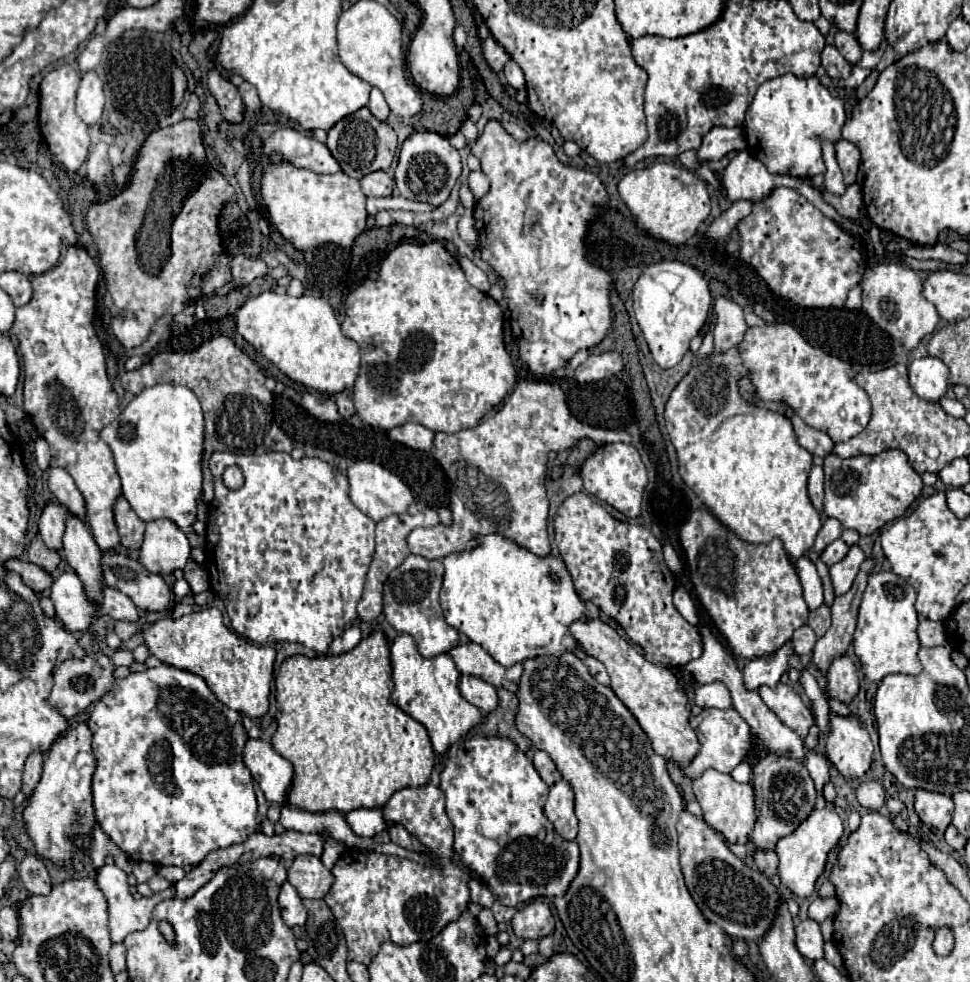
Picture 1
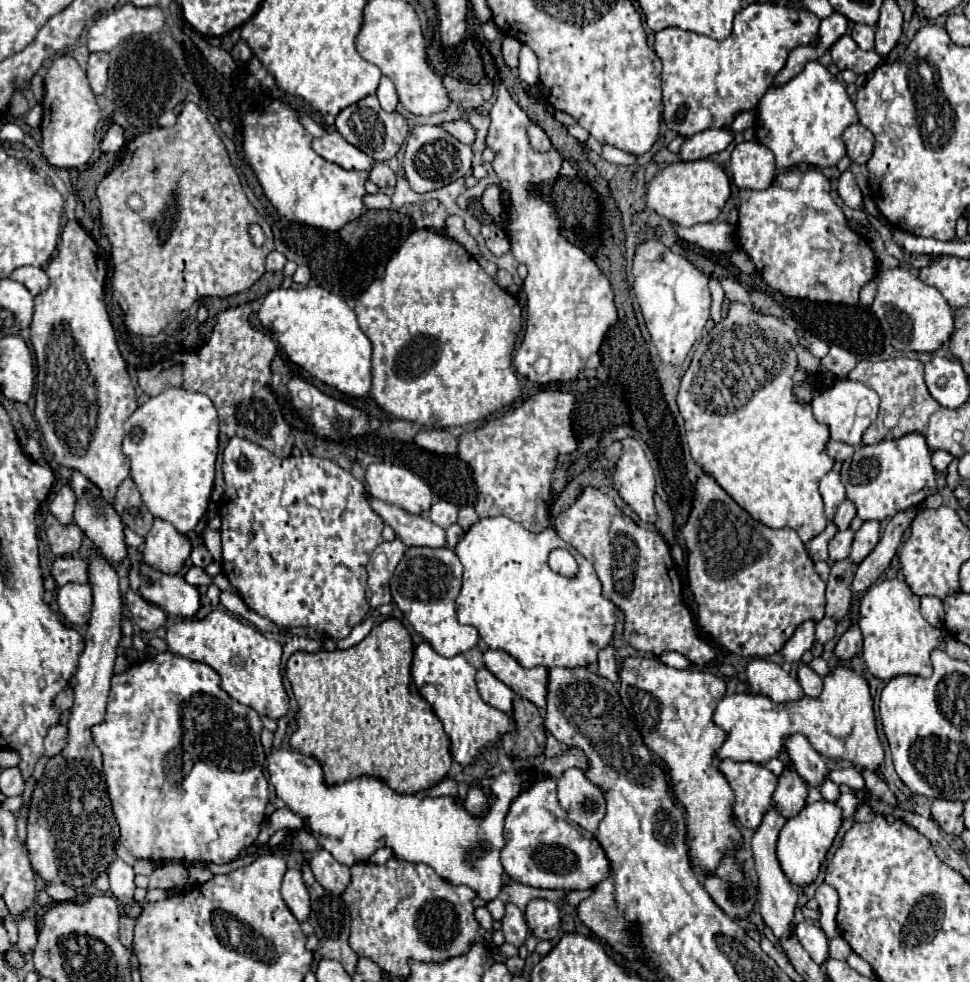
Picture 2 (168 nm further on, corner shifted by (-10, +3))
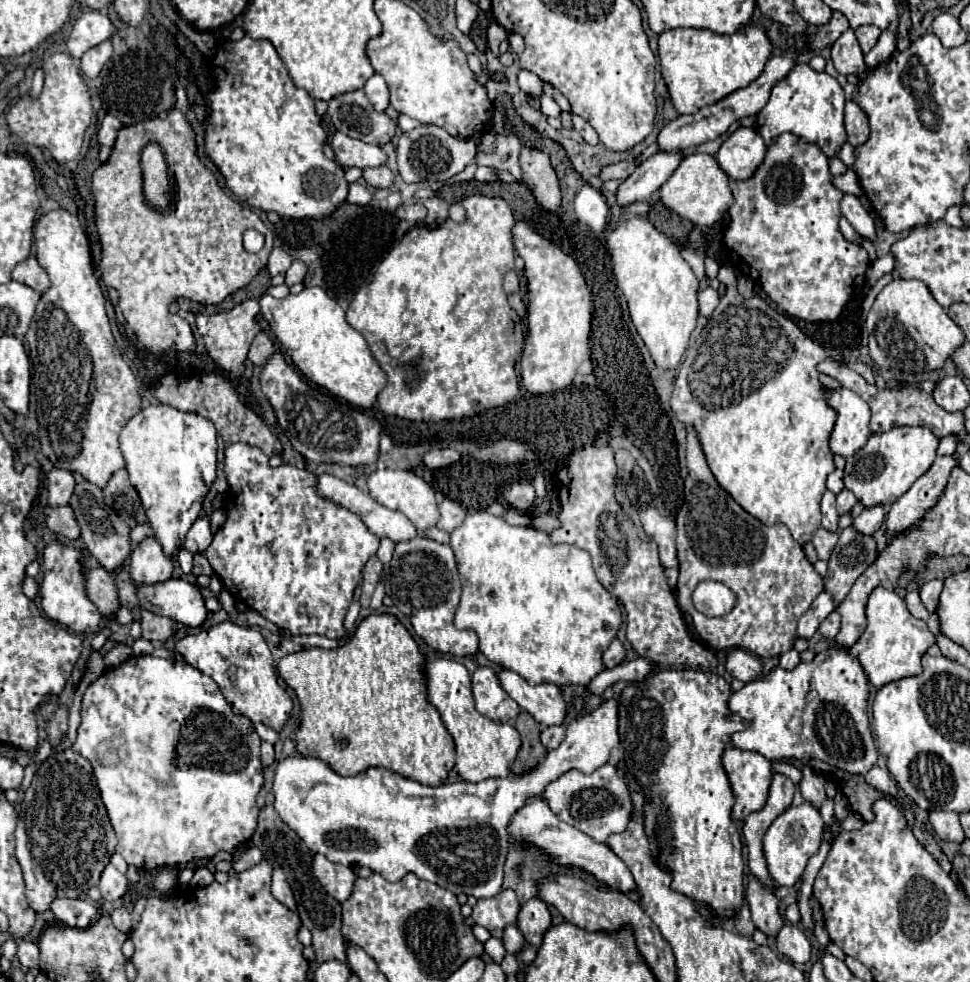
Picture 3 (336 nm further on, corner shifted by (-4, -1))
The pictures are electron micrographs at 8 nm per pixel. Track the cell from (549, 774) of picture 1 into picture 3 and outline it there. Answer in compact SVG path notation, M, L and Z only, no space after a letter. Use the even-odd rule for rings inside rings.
M566 724L560 726L548 726L542 730L542 744L546 750L554 750L558 748L558 744L564 740L566 734Z

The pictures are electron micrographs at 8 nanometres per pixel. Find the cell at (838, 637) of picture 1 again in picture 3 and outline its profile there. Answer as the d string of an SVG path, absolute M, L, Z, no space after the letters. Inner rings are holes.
M938 456L930 470L920 476L900 500L892 504L890 512L886 514L886 540L892 540L914 522L920 522L926 512L940 502L954 466L954 456Z

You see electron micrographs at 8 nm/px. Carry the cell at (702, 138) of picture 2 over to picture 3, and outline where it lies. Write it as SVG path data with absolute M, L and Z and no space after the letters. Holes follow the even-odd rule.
M682 150L656 152L654 156L646 158L636 168L636 172L620 184L620 188L616 192L618 204L628 206L638 200L648 200L674 174L674 170L680 166L682 158L684 158Z

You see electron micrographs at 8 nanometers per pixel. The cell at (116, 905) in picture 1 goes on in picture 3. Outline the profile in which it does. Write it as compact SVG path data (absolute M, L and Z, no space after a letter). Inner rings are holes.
M108 864L102 872L98 888L100 888L104 900L110 900L110 902L120 900L126 892L126 876L122 876L112 864Z

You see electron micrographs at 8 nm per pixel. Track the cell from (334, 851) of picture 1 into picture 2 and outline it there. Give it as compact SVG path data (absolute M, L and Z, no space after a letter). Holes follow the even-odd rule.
M570 746L554 758L532 758L512 770L484 776L478 784L492 802L486 804L482 816L472 816L464 808L462 798L400 794L376 776L360 776L344 784L326 784L318 760L294 750L276 750L266 760L276 794L284 800L286 808L304 820L304 830L340 864L352 866L366 862L378 848L386 846L394 858L428 864L440 878L448 880L448 884L464 884L486 902L494 900L502 890L504 868L500 864L500 852L504 848L504 818L512 800L520 796L534 778L560 778L572 766L588 768L588 758L576 746Z

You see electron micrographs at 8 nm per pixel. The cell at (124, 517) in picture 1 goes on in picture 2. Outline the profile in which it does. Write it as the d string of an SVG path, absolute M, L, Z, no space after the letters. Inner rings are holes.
M126 478L116 492L114 498L114 508L120 514L122 522L132 528L136 534L146 536L148 530L152 528L154 516L148 512L148 508L142 502L142 496L136 488L136 484L132 482L132 478Z

